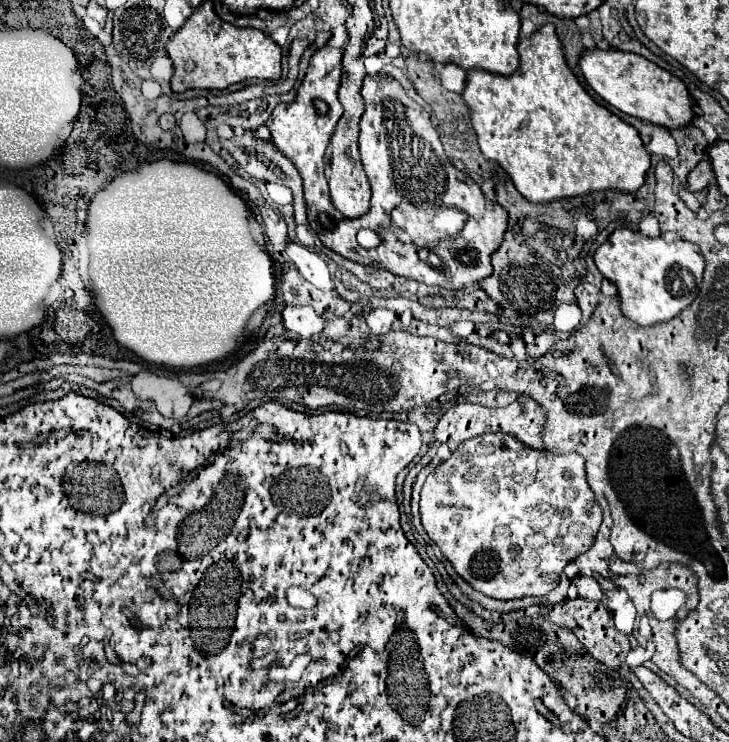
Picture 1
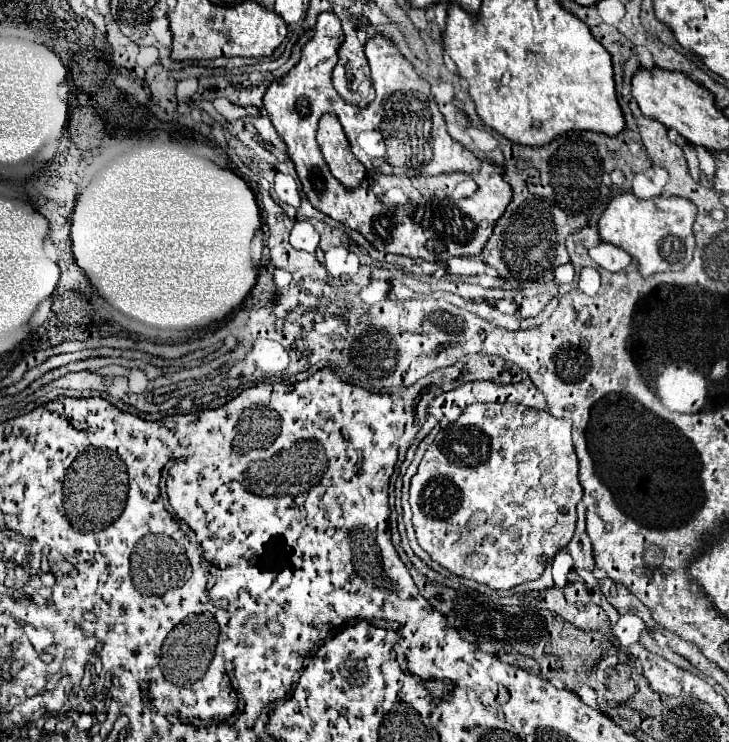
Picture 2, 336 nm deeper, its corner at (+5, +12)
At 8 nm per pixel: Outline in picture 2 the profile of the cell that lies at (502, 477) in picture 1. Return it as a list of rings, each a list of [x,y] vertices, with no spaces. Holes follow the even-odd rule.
[[[488,402],[488,404],[470,404],[456,422],[450,422],[446,428],[442,428],[430,448],[426,450],[418,472],[412,478],[410,484],[410,506],[412,506],[412,524],[418,536],[418,544],[422,550],[430,554],[434,562],[444,566],[456,576],[476,580],[480,584],[488,584],[490,588],[496,590],[510,590],[522,582],[536,580],[544,572],[548,560],[554,558],[554,554],[564,548],[572,536],[574,536],[574,526],[576,526],[576,504],[582,498],[582,486],[578,480],[578,458],[574,454],[574,444],[572,444],[572,424],[566,418],[554,418],[546,410],[536,410],[536,408],[526,408],[520,404],[500,404],[500,402]]]

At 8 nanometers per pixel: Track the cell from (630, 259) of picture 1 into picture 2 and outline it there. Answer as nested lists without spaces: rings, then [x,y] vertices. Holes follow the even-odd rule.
[[[622,192],[614,196],[608,208],[598,220],[600,238],[614,246],[624,248],[638,262],[642,276],[652,276],[656,272],[682,270],[694,254],[694,234],[692,224],[696,218],[696,206],[682,196],[656,196],[650,200],[640,200],[632,192]]]

